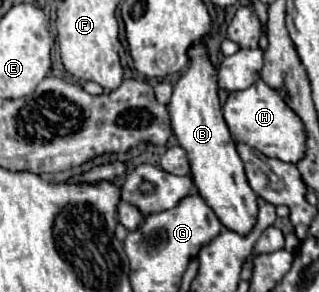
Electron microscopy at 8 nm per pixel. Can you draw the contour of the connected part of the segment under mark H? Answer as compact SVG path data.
M261 79L243 91L229 93L223 105L223 117L235 143L245 143L265 157L275 157L287 163L295 163L295 159L303 155L303 127L299 127L299 119L291 115L283 97L277 91L271 91Z

